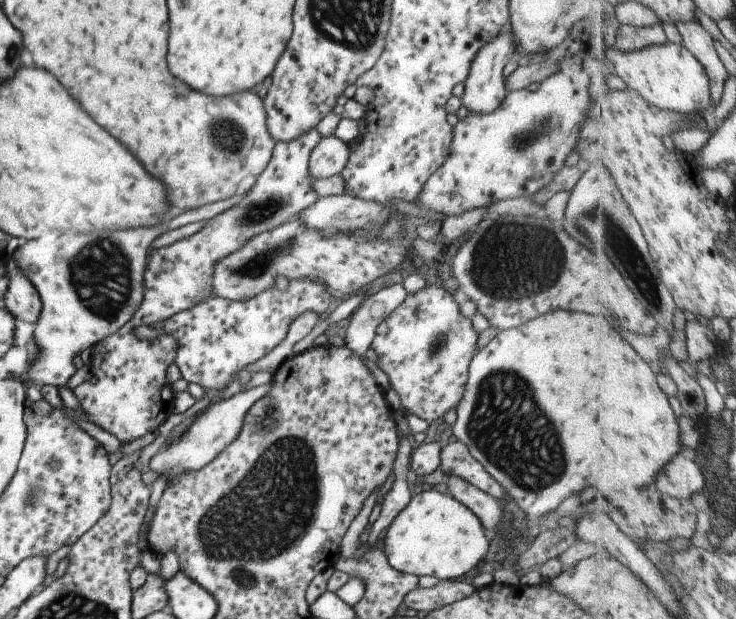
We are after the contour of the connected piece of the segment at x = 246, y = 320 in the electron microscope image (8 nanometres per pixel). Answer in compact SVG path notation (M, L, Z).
M310 278L290 282L286 290L266 290L256 298L247 301L232 301L221 297L210 297L196 306L177 312L156 324L138 326L132 334L140 340L154 340L160 334L170 334L178 342L175 364L182 378L200 384L204 390L224 390L234 374L242 372L249 364L255 363L286 338L290 324L304 312L322 314L328 310L332 296L328 286L322 282L312 282Z

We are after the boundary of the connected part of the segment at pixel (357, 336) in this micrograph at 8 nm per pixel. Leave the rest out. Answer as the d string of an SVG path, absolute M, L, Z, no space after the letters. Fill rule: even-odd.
M396 283L366 298L352 316L346 316L350 322L344 336L345 345L363 358L363 354L372 346L380 322L386 320L406 300L406 296L408 293L402 284Z

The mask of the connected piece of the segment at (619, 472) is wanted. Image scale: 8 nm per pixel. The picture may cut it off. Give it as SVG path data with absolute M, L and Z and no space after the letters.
M552 312L520 328L516 326L516 328L498 331L486 346L479 349L470 362L468 382L466 382L464 396L458 404L456 422L452 426L453 435L462 444L468 446L468 452L510 494L510 498L514 499L526 517L530 516L532 520L538 520L538 518L544 518L551 510L558 508L568 497L576 493L586 493L588 489L601 487L602 491L618 492L630 486L651 487L658 480L660 472L664 472L676 460L676 456L680 456L680 452L683 452L680 420L670 402L670 396L662 390L656 377L656 372L652 370L650 363L640 356L640 352L630 342L626 342L620 336L620 332L610 324L606 316L598 318L598 316L588 316L580 312Z

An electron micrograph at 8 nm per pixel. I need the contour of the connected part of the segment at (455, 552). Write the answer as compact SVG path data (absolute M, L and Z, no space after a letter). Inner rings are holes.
M431 489L413 494L408 506L382 534L380 547L390 566L402 574L455 580L485 560L490 550L490 536L468 506L454 496Z

